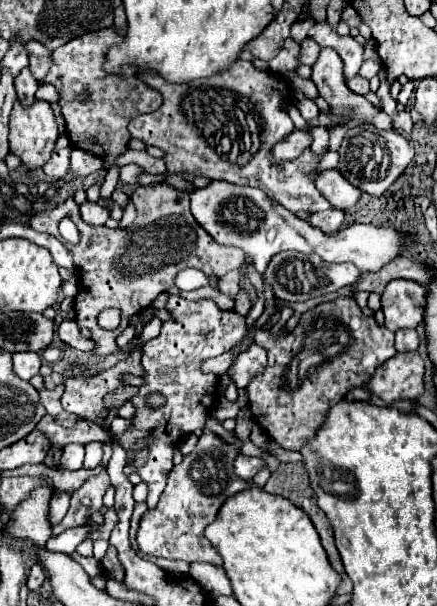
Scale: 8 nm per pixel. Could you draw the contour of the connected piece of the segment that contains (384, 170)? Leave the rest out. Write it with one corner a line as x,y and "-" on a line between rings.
358,124
346,132
338,154
338,170
352,186
370,196
382,196
410,164
410,160
414,158
414,148
406,138
398,136
394,128
378,130
372,124

